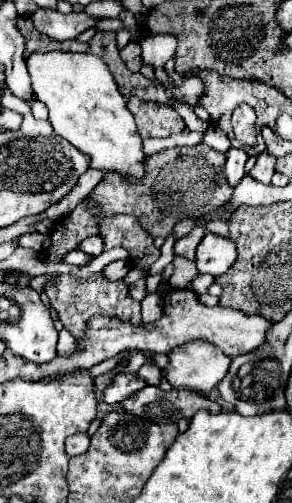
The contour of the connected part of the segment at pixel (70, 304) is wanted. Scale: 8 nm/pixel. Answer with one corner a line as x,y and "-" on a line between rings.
100,273
88,279
88,285
82,285
82,281
70,279
68,275
62,275
58,281
54,281
56,289
46,289
44,293
48,295
54,311
58,313
64,329
68,329
72,333
74,339
82,339
88,327
88,321
92,317
120,317
122,323
130,323
130,325
140,325
140,303
130,299
128,295
128,287
124,285
124,281
116,281
116,283
108,283

